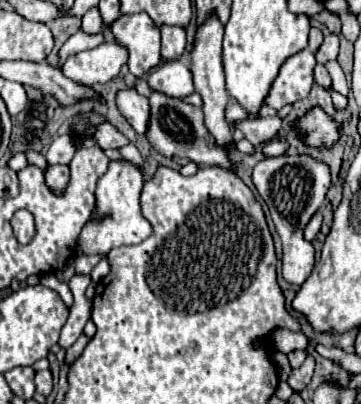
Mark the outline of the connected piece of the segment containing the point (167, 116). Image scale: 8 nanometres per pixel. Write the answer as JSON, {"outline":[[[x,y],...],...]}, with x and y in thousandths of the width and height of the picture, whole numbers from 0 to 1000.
{"outline":[[[421,225],[416,235],[416,314],[410,314],[404,339],[421,354],[421,364],[449,384],[515,389],[537,399],[548,413],[598,408],[598,413],[620,413],[637,423],[648,418],[648,403],[643,403],[643,384],[654,374],[648,349],[643,349],[643,369],[609,369],[609,359],[587,349],[587,334],[576,329],[565,309],[565,285],[554,265],[515,260],[499,245],[476,245],[438,225]]]}

